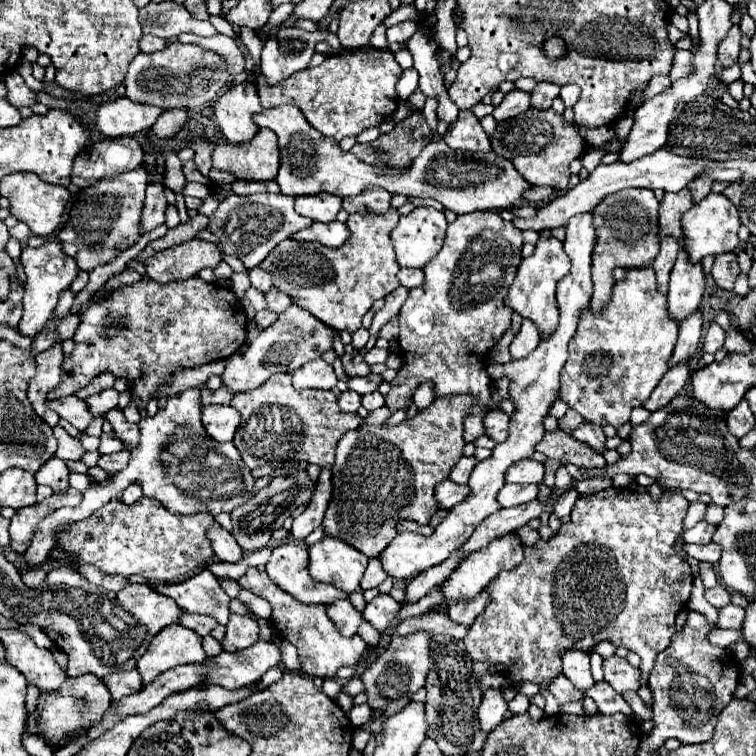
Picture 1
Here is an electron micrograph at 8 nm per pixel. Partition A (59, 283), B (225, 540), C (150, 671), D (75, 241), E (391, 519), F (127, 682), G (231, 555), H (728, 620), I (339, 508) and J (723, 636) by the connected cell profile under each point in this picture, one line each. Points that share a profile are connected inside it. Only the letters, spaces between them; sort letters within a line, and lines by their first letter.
A
B G
C
D
E I
F
H
J

